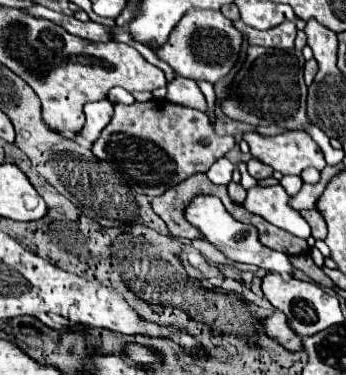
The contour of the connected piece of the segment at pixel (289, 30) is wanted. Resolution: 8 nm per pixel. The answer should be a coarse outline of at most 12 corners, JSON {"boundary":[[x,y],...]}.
{"boundary":[[242,21],[234,23],[250,45],[292,49],[294,21],[270,31],[256,31]]}

